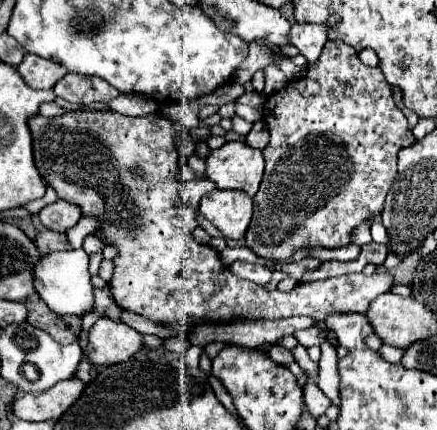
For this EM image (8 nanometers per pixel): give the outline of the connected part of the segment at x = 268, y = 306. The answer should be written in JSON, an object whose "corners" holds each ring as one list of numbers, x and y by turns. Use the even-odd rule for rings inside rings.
{"corners":[[74,110,64,112,58,118,44,118,40,114,28,120,28,128,32,132,34,144,34,162,42,178,48,186,56,190,60,198,72,202,82,208,82,214,96,216,100,220,100,228,106,232,106,242,120,250,118,258,114,258,114,274,108,282,114,302,136,314,142,314,148,320,160,324,176,324,184,316,194,316,198,320,212,322,228,322,234,318,288,318,288,316,310,316,314,320,326,320,330,312,358,312,364,314,370,302,388,292,392,288,392,276,388,272,366,276,346,274,318,282,298,282,290,292,272,290,268,292,262,286,256,286,248,280,240,280,234,276,228,266,222,264,218,252,212,246,198,244,192,238,192,230,198,226,198,202,204,194,216,190,210,180,192,180,182,186,176,180,178,174,178,140,183,133,189,133,193,142,206,141,211,135,208,128,192,128,187,131,178,123,173,123,162,114,146,114,146,116,122,116,112,110],[140,168,140,176,134,172]]}

